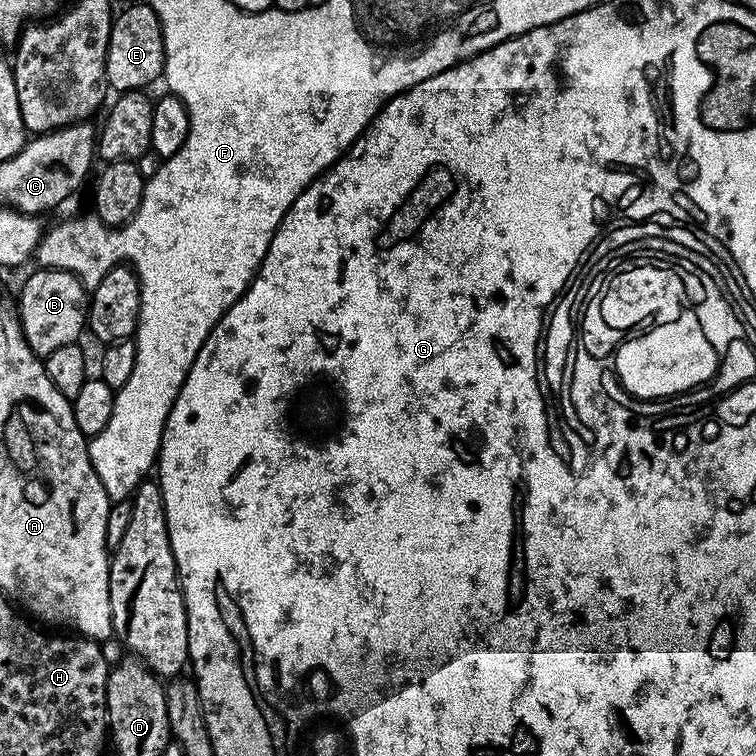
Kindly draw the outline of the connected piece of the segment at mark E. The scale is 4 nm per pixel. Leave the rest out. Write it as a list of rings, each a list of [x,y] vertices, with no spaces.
[[[151,3],[132,4],[112,21],[110,46],[106,50],[106,82],[113,93],[138,92],[159,81],[164,74],[164,35]]]

